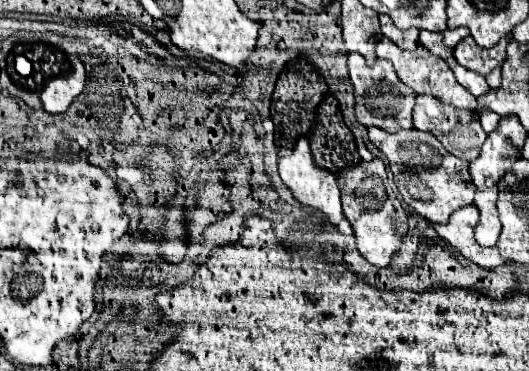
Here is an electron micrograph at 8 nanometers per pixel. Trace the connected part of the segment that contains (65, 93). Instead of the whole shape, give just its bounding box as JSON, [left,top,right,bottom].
[42,58,84,114]

